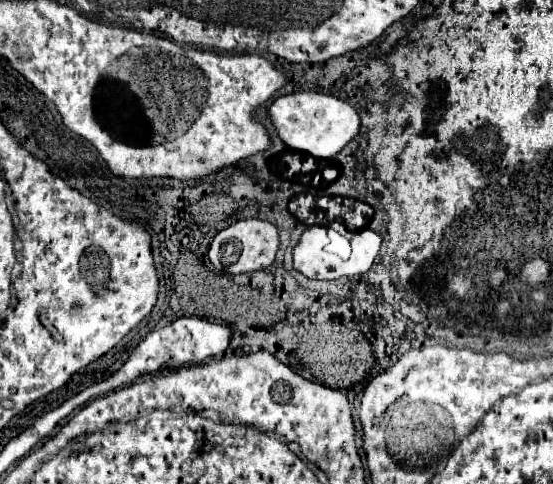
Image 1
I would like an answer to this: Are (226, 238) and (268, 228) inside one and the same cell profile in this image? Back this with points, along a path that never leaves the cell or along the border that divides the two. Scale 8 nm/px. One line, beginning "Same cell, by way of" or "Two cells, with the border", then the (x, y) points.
Same cell, by way of (237, 229)

